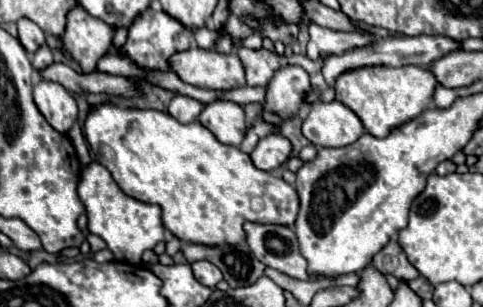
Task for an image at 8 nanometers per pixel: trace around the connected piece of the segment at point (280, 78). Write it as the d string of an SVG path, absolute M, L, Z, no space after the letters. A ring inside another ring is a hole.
M297 65L281 67L267 85L263 111L279 115L283 121L287 117L297 117L299 109L307 103L305 95L311 89L309 75Z

